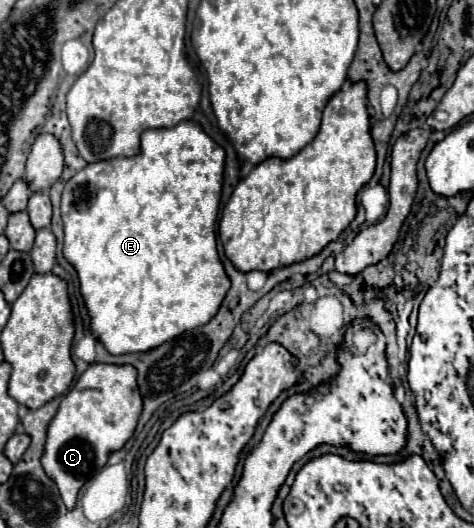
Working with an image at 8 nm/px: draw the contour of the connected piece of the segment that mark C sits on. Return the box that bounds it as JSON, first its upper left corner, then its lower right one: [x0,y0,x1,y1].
[42,364,142,508]

